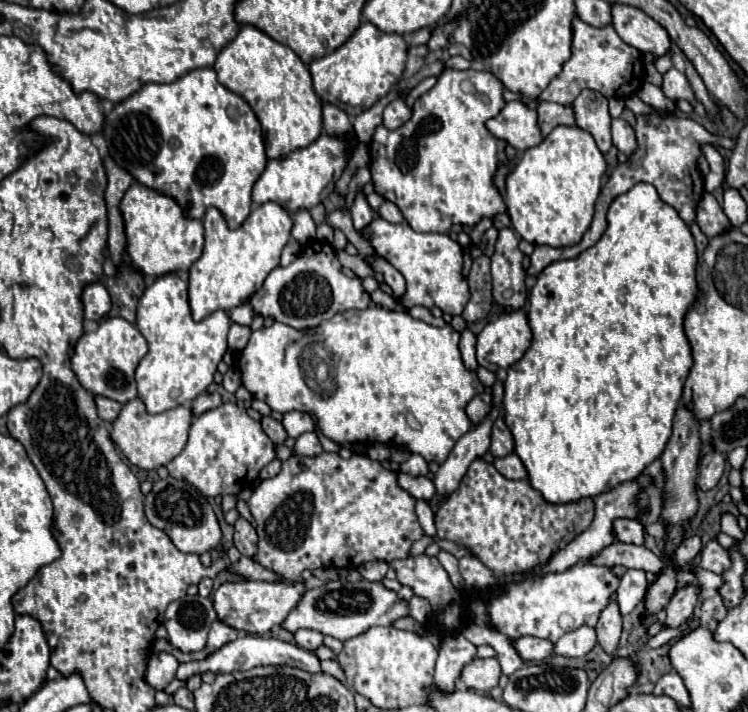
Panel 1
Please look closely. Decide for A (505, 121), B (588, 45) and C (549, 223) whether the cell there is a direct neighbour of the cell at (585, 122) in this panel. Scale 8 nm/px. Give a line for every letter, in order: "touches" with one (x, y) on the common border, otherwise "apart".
A: apart
B: touches (590, 89)
C: touches (593, 139)

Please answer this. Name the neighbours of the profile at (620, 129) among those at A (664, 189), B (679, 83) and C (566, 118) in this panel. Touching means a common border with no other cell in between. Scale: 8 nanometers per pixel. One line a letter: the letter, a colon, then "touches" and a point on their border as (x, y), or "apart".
A: touches (635, 141)
B: apart
C: apart

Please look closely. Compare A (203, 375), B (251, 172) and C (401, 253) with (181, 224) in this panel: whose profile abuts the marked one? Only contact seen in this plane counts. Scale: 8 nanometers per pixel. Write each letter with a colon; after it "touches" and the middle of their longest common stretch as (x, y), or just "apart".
A: touches (168, 273)
B: touches (171, 197)
C: apart

